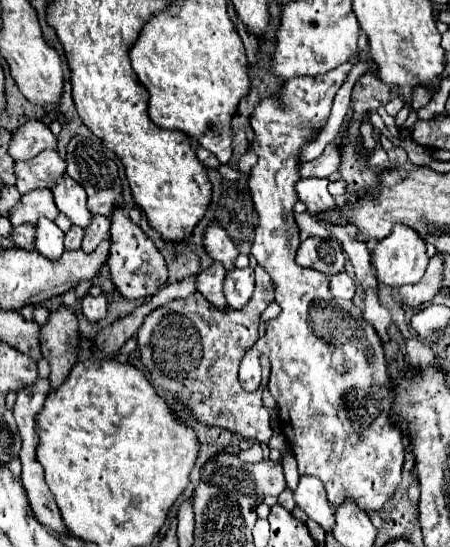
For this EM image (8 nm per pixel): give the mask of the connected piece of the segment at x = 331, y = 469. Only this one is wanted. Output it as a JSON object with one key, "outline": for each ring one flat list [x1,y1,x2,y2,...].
{"outline":[[343,63,325,75,315,77,295,77,289,79,277,99,265,99,251,113,251,127,255,131,253,151,259,161,251,169,249,189,257,211,257,227,251,253,257,263,271,275,275,283,275,301,281,307,281,313,267,321,267,333,255,345,259,353,265,353,271,359,271,377,269,377,269,393,277,401,279,419,283,425,283,433,291,445,291,451,299,465,299,475,315,475,323,481,327,489,329,501,337,507,347,499,353,499,363,511,379,511,397,491,401,483,401,467,403,467,403,437,391,425,391,395,389,395,389,373,387,359,383,353,383,345,373,325,363,319,363,313,353,301,337,301,329,293,329,277,299,267,295,263,295,253,301,243,299,227,295,221,295,203,299,201,295,195,295,183,299,177,299,149,319,131,329,113,335,99,335,93,345,83,353,63]]}

